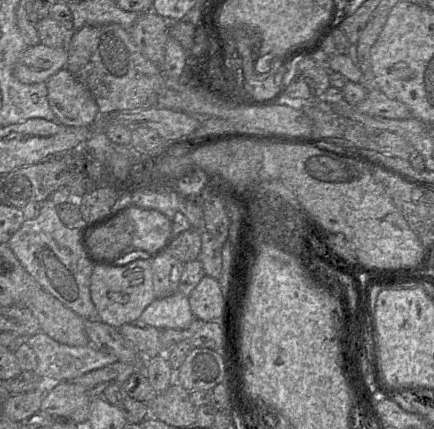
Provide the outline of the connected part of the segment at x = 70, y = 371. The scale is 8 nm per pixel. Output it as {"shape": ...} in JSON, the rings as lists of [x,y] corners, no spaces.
{"shape":[[[41,331],[25,337],[25,341],[37,356],[35,371],[46,383],[72,381],[117,361],[114,356],[102,353],[89,344],[68,346]]]}

